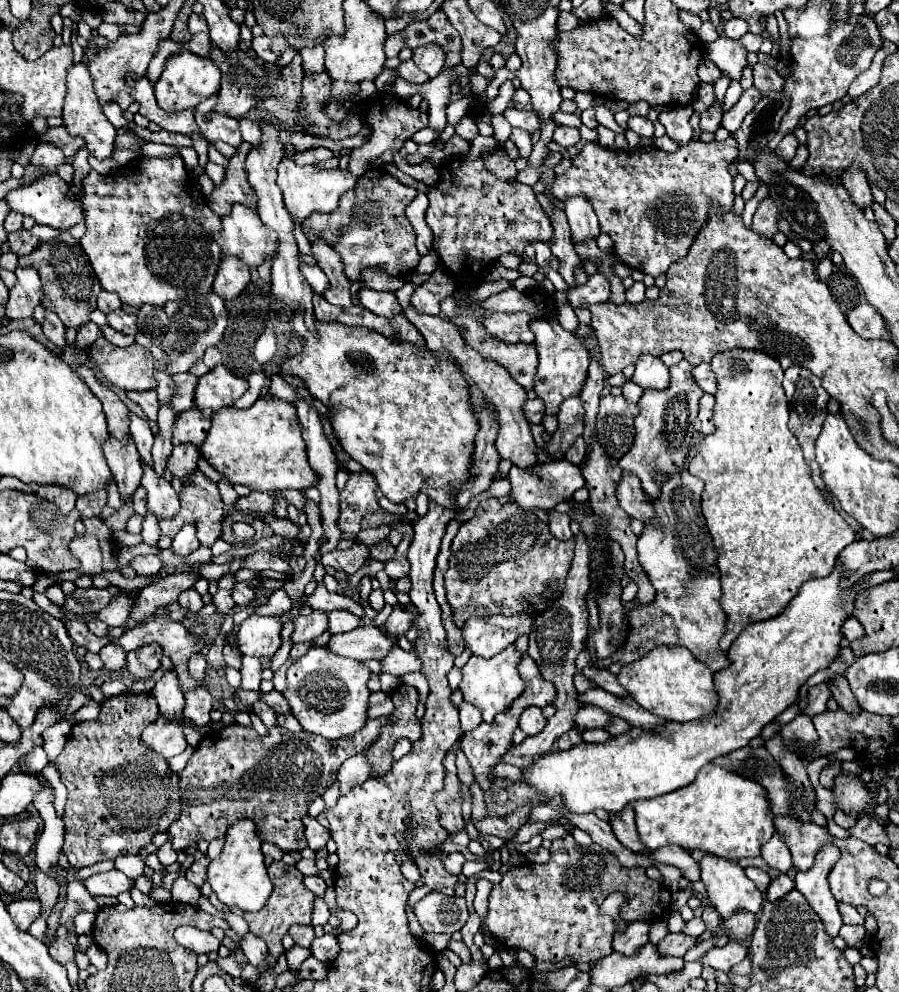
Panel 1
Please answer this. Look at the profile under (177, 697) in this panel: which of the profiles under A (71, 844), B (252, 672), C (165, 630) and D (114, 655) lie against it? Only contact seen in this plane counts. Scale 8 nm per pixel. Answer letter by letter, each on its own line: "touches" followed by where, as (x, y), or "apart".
A: touches (156, 702)
B: apart
C: touches (177, 682)
D: apart

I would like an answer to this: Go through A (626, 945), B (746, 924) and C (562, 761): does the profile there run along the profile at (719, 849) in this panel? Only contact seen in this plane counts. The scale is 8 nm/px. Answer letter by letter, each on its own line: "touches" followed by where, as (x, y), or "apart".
A: apart
B: apart
C: touches (676, 788)

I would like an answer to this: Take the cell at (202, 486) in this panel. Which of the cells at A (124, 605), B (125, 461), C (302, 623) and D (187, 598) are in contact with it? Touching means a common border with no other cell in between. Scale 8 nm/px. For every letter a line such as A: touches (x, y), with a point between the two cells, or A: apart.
A: apart
B: apart
C: apart
D: apart

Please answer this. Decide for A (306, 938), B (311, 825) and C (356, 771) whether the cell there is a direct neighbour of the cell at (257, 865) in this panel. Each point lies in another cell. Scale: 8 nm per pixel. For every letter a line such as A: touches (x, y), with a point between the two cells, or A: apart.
A: apart
B: apart
C: apart

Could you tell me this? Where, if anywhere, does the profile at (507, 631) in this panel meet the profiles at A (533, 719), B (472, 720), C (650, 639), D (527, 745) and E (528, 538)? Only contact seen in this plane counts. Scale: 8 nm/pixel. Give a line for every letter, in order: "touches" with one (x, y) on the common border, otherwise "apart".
A: apart
B: apart
C: apart
D: touches (532, 623)
E: touches (498, 614)

